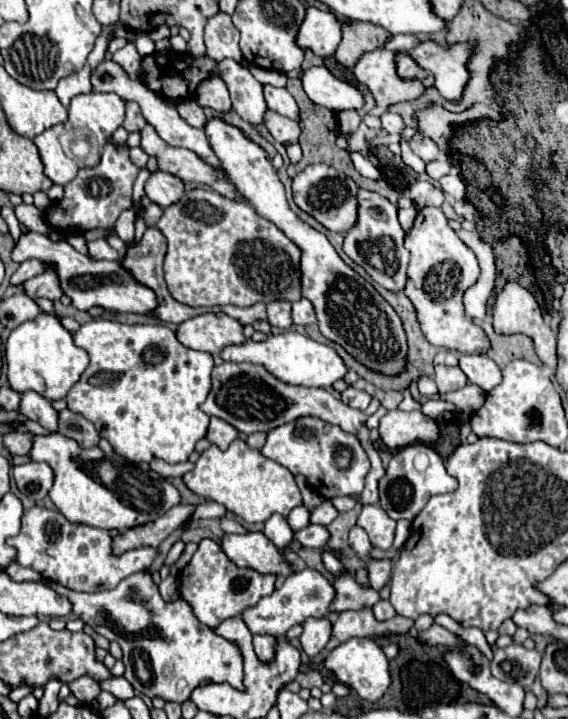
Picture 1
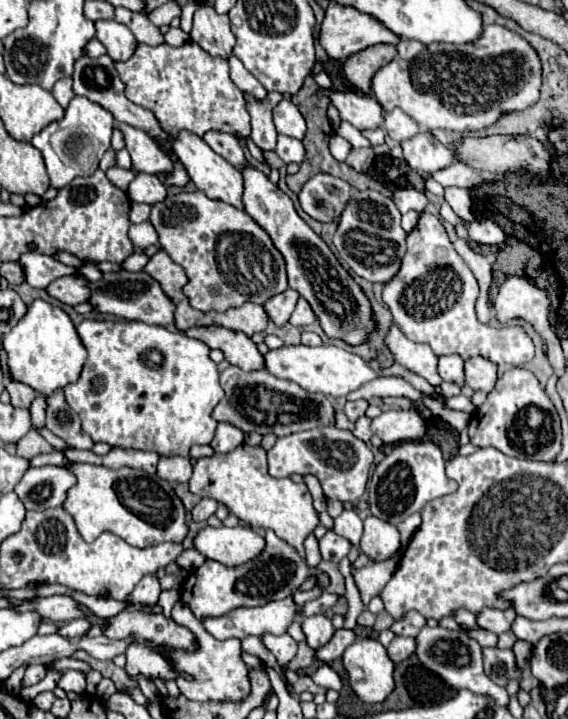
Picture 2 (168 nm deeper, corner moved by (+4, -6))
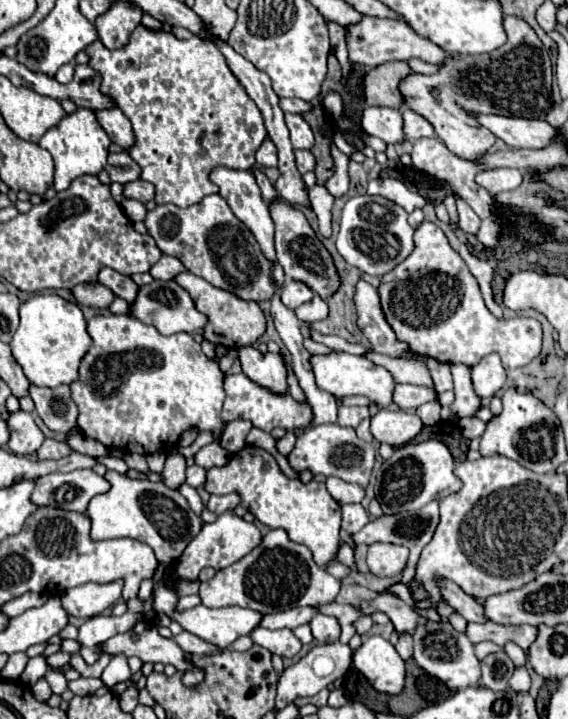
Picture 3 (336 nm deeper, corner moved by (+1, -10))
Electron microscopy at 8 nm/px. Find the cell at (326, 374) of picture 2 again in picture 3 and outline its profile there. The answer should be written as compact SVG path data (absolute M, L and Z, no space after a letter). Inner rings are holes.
M330 352L330 354L310 356L310 364L312 364L312 372L316 376L316 386L320 390L324 390L324 392L330 392L336 398L344 398L344 396L368 396L378 406L392 404L394 380L392 380L390 372L386 368L370 362L368 358L352 356L352 354L346 354L346 352Z

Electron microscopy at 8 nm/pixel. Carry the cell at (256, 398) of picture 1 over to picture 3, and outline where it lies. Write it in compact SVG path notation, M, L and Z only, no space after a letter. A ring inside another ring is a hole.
M228 374L224 378L224 390L226 390L226 400L222 408L222 418L224 422L232 420L248 420L252 422L254 428L260 428L264 432L272 432L272 428L284 428L284 430L308 430L314 420L314 412L308 404L308 400L298 402L290 394L276 394L256 382L252 382L246 374Z

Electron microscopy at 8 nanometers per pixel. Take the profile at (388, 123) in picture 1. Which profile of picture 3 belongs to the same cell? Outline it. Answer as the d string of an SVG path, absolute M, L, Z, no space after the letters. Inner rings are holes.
M404 108L402 118L404 118L404 136L406 136L408 142L414 142L422 136L434 136L430 122L426 118L420 118L416 112Z

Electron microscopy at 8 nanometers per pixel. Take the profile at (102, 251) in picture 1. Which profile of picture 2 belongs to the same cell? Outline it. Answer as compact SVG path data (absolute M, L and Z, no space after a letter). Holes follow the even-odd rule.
M137 252L137 254L129 256L129 258L123 262L123 268L129 270L129 272L141 272L147 262L149 262L149 256L143 254L143 252Z

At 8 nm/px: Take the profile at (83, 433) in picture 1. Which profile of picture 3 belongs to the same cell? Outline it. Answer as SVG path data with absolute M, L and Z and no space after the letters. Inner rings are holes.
M30 386L30 398L36 404L36 414L52 432L68 434L78 428L78 408L70 398L68 386L38 388Z

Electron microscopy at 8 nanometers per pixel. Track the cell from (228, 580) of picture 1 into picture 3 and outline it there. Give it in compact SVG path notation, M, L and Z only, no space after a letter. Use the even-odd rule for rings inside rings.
M270 530L262 544L236 564L222 568L208 582L200 584L202 604L208 608L242 606L264 614L290 610L296 606L322 606L334 602L340 582L320 568L306 546L296 544L284 530Z

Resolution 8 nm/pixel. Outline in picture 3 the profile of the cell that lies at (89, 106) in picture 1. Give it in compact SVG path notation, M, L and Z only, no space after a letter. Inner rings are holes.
M78 108L74 114L68 114L60 120L56 128L50 128L38 142L42 148L46 148L56 164L54 172L54 190L66 190L70 182L84 174L98 174L106 166L108 146L110 138L104 132L104 128L98 124L96 114L90 108Z

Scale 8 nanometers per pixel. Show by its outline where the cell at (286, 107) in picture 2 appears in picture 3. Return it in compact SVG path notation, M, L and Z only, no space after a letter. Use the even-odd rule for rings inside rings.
M284 114L286 118L286 126L290 130L290 140L294 148L304 148L310 150L312 142L314 142L314 134L308 126L308 122L302 118L302 114Z

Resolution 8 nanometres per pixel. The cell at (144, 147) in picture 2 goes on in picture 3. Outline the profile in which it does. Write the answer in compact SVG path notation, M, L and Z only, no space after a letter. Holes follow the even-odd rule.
M120 108L100 110L100 112L96 112L96 118L98 118L100 126L106 130L106 134L110 136L110 140L114 144L122 146L122 150L128 150L134 146L136 136L132 132L132 124L128 122L128 118L122 114Z

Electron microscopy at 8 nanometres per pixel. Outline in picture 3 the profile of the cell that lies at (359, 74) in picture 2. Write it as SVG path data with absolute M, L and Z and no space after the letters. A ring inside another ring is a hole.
M384 62L380 66L374 66L362 80L364 96L368 106L388 106L388 108L400 108L402 98L396 90L400 78L410 74L410 66L406 62Z

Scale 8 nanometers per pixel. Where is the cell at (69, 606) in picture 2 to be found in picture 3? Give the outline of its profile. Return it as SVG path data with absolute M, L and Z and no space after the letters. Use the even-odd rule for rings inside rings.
M120 582L82 584L62 594L62 608L74 618L92 618L104 614L120 600Z

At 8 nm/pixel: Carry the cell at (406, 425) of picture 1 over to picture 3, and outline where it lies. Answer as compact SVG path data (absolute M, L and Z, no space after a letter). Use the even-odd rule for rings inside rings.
M380 410L372 416L370 432L378 442L386 442L394 448L412 442L422 430L422 420L414 412L404 410Z

